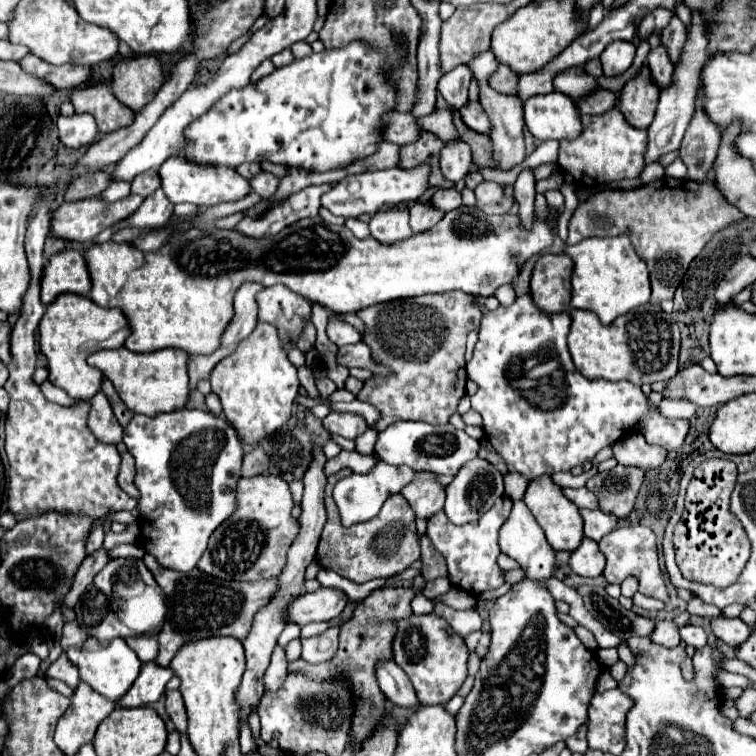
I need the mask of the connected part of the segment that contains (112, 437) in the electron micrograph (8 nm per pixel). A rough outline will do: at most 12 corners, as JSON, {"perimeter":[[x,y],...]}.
{"perimeter":[[94,395],[88,427],[104,443],[120,443],[122,427],[106,395]]}

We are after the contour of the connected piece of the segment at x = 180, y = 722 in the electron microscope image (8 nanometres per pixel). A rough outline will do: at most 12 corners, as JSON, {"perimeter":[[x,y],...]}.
{"perimeter":[[166,691],[166,713],[180,733],[186,707],[180,691]]}

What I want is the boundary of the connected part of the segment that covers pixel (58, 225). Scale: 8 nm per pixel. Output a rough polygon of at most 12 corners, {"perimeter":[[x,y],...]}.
{"perimeter":[[98,197],[62,203],[50,213],[50,233],[86,243],[130,217],[144,199]]}

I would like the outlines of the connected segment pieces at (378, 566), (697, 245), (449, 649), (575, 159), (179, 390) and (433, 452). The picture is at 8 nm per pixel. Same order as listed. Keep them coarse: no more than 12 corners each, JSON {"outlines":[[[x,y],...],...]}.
{"outlines":[[[328,477],[316,561],[354,583],[420,559],[416,515],[400,493],[344,527]],[[662,177],[580,203],[566,243],[630,233],[652,301],[744,213]],[[436,613],[396,623],[394,661],[422,705],[448,703],[468,647]],[[614,107],[580,115],[558,165],[580,187],[634,179],[646,131]],[[98,351],[100,369],[134,413],[184,409],[186,351]],[[400,421],[378,431],[388,465],[456,475],[480,441],[446,425]]]}

